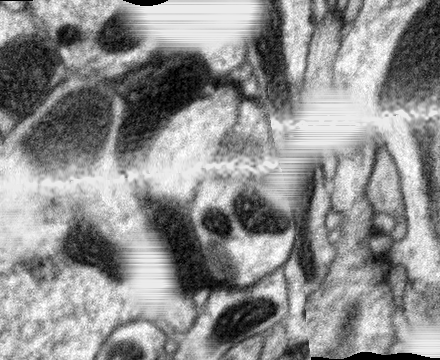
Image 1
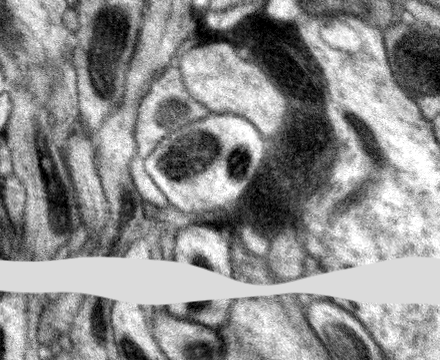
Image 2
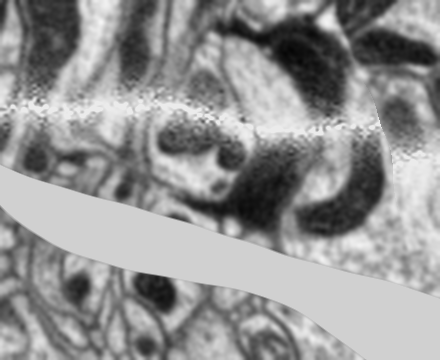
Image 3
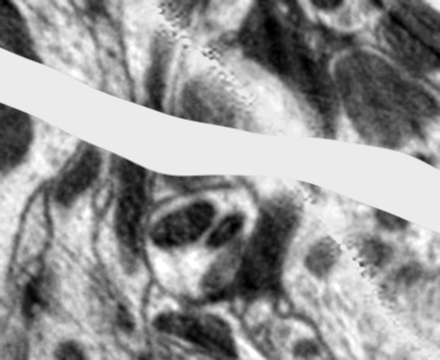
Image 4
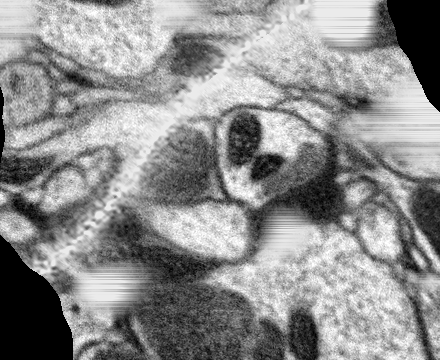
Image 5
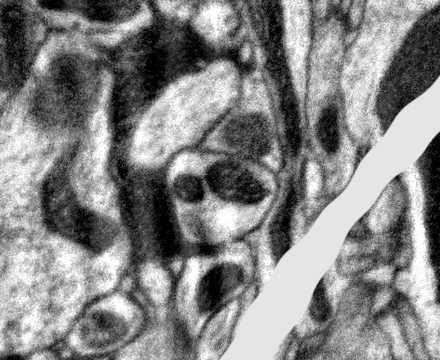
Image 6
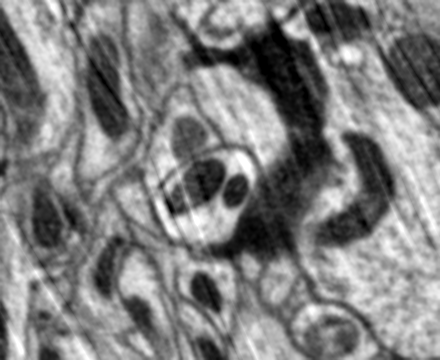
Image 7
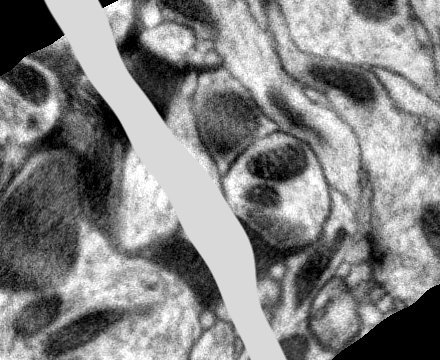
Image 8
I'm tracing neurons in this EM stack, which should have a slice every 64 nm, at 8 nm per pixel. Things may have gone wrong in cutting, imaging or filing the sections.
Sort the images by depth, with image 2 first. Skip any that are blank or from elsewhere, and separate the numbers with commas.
2, 7, 3, 6, 1, 4, 8, 5

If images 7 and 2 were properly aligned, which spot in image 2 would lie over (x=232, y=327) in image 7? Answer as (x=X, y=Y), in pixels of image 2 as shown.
(x=236, y=319)

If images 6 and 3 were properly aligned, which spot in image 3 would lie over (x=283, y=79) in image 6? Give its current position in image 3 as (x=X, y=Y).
(x=187, y=31)

